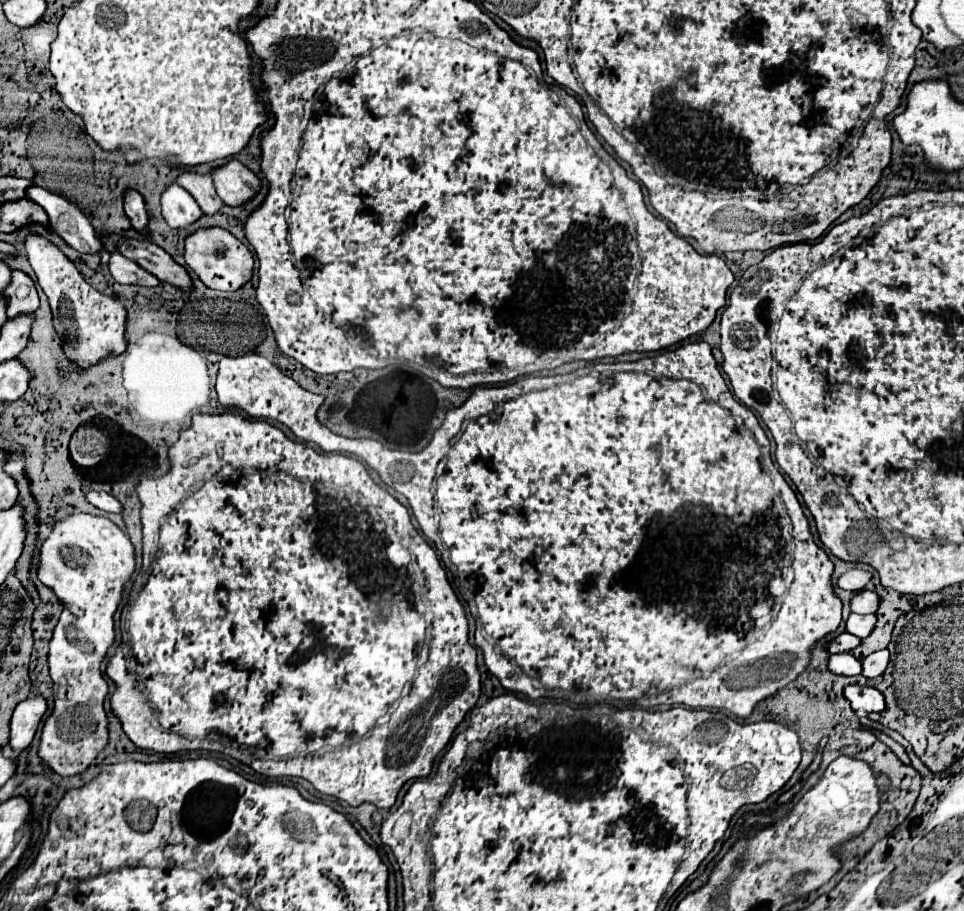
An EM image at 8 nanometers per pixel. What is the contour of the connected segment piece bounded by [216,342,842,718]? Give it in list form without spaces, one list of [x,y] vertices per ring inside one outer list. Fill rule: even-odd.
[[[706,342],[682,344],[676,350],[664,352],[656,358],[642,358],[638,362],[628,362],[628,364],[615,362],[613,357],[604,357],[588,363],[577,360],[555,369],[540,370],[540,372],[519,377],[512,382],[474,386],[474,392],[470,394],[470,398],[460,408],[452,408],[446,414],[446,420],[434,432],[430,444],[420,452],[390,450],[370,438],[352,440],[352,438],[334,434],[316,418],[316,412],[322,406],[324,396],[318,396],[300,388],[290,376],[282,374],[276,364],[272,364],[260,354],[238,356],[238,358],[224,356],[220,360],[216,392],[218,392],[220,404],[228,408],[236,406],[244,410],[246,414],[250,414],[252,418],[278,420],[280,424],[288,426],[296,434],[298,440],[306,444],[312,442],[324,452],[342,452],[342,454],[354,454],[362,458],[364,462],[370,464],[370,468],[378,472],[380,480],[386,486],[404,494],[410,502],[412,514],[418,520],[424,536],[436,544],[446,568],[452,572],[454,586],[460,590],[464,600],[472,600],[476,606],[476,618],[480,616],[480,624],[476,626],[474,642],[478,648],[482,648],[488,670],[502,682],[506,690],[520,692],[528,696],[530,700],[550,698],[589,706],[638,700],[642,708],[652,708],[658,704],[666,704],[666,706],[686,704],[688,708],[726,708],[734,712],[736,716],[746,718],[760,700],[772,696],[778,688],[784,688],[786,684],[790,684],[808,666],[810,650],[816,644],[816,640],[824,638],[826,634],[834,632],[840,626],[842,602],[834,594],[832,582],[830,582],[834,564],[830,562],[826,552],[816,546],[808,520],[802,512],[802,506],[796,500],[796,494],[786,484],[784,476],[771,457],[770,440],[764,434],[762,426],[758,424],[756,416],[744,404],[736,402],[734,396],[730,394],[716,366],[712,350]],[[722,518],[726,518],[726,526],[730,524],[732,534],[726,534],[724,530],[720,530],[718,522]],[[712,532],[714,532],[714,538],[722,534],[722,544],[724,544],[720,546],[722,550],[718,550],[718,544],[710,540]]]

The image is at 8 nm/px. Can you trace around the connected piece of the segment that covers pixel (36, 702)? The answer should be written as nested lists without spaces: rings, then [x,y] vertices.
[[[32,696],[24,702],[20,702],[12,714],[10,720],[10,748],[16,752],[22,752],[30,746],[36,728],[46,714],[46,700],[42,696]]]

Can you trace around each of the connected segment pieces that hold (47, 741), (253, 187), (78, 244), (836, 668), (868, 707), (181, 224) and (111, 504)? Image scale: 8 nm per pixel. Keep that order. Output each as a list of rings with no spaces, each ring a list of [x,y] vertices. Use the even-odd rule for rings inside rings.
[[[72,514],[64,520],[58,520],[50,536],[40,546],[36,576],[44,586],[48,586],[56,594],[58,602],[64,608],[58,624],[54,626],[48,650],[50,678],[54,682],[52,688],[54,708],[52,714],[44,720],[38,756],[60,776],[74,776],[84,772],[108,742],[108,720],[102,708],[108,686],[104,676],[100,674],[100,662],[106,656],[106,648],[110,648],[114,642],[112,616],[118,610],[118,604],[122,600],[122,588],[130,580],[134,568],[136,568],[134,546],[128,540],[128,536],[108,518],[94,514]]]
[[[238,160],[228,162],[222,168],[216,168],[212,174],[218,196],[228,206],[242,206],[260,190],[260,178],[252,174]]]
[[[30,186],[28,198],[46,210],[50,218],[50,228],[60,238],[64,238],[66,244],[70,244],[74,250],[78,250],[80,254],[102,252],[100,238],[96,236],[90,220],[76,204],[70,204],[70,200],[66,200],[64,196],[48,192],[40,186]]]
[[[832,654],[828,658],[828,670],[838,676],[858,676],[862,664],[852,654]]]
[[[850,684],[844,688],[844,698],[852,704],[854,712],[862,710],[864,714],[870,714],[870,712],[882,712],[886,708],[884,696],[876,688],[870,688],[870,686]]]
[[[172,184],[162,194],[162,216],[170,228],[188,228],[202,218],[202,210],[182,186]]]
[[[88,492],[86,494],[86,500],[92,504],[92,506],[96,506],[96,508],[100,508],[100,510],[104,510],[104,512],[122,512],[122,506],[120,506],[120,502],[114,498],[114,496],[110,496],[110,494],[106,494],[106,492]]]

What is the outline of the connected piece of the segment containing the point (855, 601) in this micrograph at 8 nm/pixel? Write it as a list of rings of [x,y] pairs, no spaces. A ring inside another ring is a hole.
[[[862,590],[850,598],[850,612],[858,614],[876,614],[878,608],[878,594],[872,590]]]

